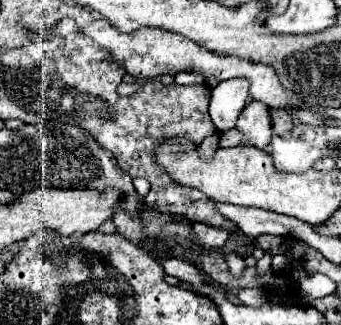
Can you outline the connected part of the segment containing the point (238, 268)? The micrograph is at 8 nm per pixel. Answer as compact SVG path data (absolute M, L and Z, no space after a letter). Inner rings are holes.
M230 252L230 254L226 256L226 262L228 262L230 272L232 272L234 276L240 276L240 272L246 268L246 264L244 264L244 256L240 256L238 252Z

